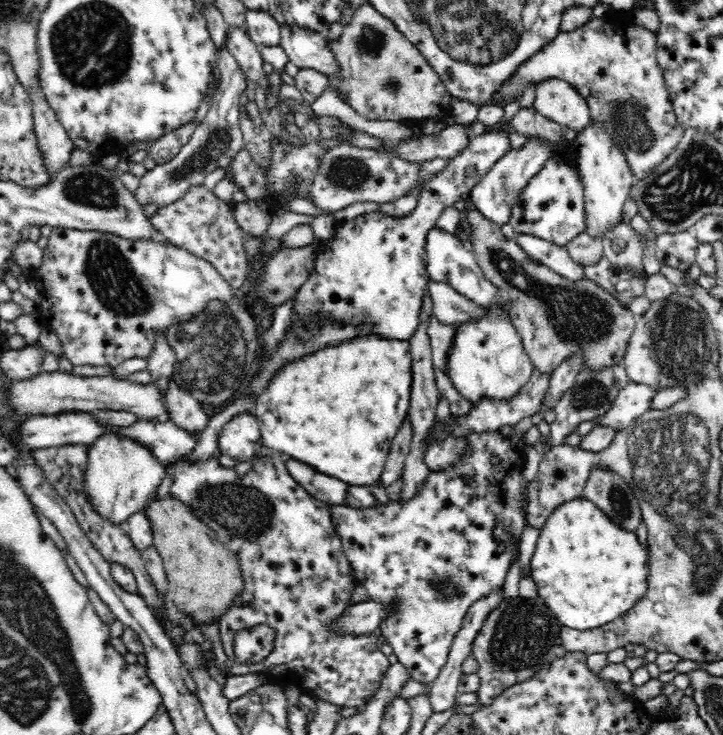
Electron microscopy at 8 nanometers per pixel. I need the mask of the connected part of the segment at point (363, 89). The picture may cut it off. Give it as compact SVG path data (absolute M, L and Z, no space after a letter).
M368 2L354 9L340 38L330 43L342 68L342 77L332 75L328 88L343 92L347 96L343 100L370 120L400 121L440 116L455 100L415 44Z

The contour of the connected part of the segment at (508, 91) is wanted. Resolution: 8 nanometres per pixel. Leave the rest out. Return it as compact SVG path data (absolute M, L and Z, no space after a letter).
M606 13L602 18L592 19L572 30L572 32L558 32L550 42L546 43L536 54L526 58L512 76L502 82L502 87L495 91L493 98L484 102L508 106L514 98L523 96L524 90L530 84L540 84L546 79L560 79L566 81L571 88L586 99L586 106L590 111L590 123L604 129L614 145L626 156L626 162L637 180L645 179L652 169L666 160L666 157L676 148L684 132L684 125L678 122L673 99L666 85L664 69L658 64L656 30L646 30L638 27L632 34L628 30L630 24L614 24L609 22Z

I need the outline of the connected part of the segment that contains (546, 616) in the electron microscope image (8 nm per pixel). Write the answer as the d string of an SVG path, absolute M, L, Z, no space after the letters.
M540 597L504 598L490 611L474 638L472 654L479 664L477 702L483 706L492 704L506 689L532 678L546 663L562 658L568 651L562 644L560 628L559 620Z

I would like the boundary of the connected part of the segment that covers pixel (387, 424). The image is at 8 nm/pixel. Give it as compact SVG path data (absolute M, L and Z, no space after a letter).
M368 334L364 337L352 338L348 342L340 342L338 346L326 346L310 356L302 356L294 362L284 364L274 378L270 380L270 384L260 392L257 396L256 404L252 410L252 414L259 421L259 430L261 433L261 441L263 446L268 446L272 450L277 450L279 454L288 454L300 462L310 464L312 468L316 468L318 472L339 478L352 486L369 486L371 484L380 483L382 471L384 470L387 456L389 455L391 444L396 434L400 432L406 417L408 416L408 409L411 399L411 386L413 381L412 376L412 348L409 341L398 339L385 339L384 337L377 337L374 334Z

